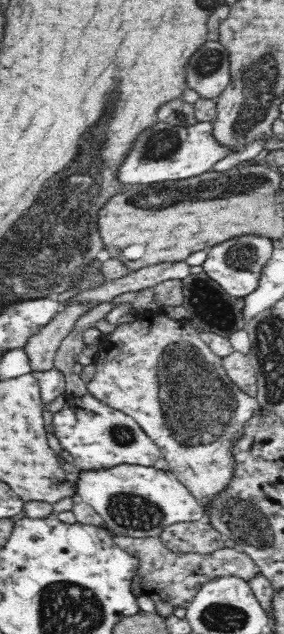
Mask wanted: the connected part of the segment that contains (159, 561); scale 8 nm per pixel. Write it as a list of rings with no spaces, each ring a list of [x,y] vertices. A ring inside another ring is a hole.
[[[115,535],[118,547],[140,560],[137,574],[141,577],[144,594],[156,605],[156,610],[164,618],[173,614],[176,608],[188,608],[196,593],[211,580],[220,577],[238,577],[248,582],[261,570],[248,554],[237,548],[222,548],[212,554],[175,554],[167,550],[160,537],[134,538]]]

